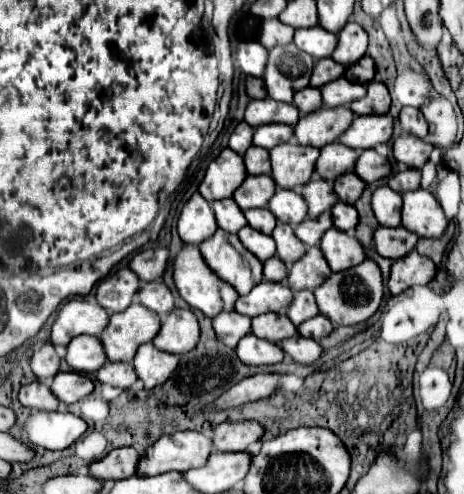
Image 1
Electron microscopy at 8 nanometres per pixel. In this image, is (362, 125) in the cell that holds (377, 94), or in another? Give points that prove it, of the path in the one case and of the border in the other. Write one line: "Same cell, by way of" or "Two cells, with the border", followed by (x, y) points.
Two cells, with the border (356, 115), (383, 115), (389, 113)

